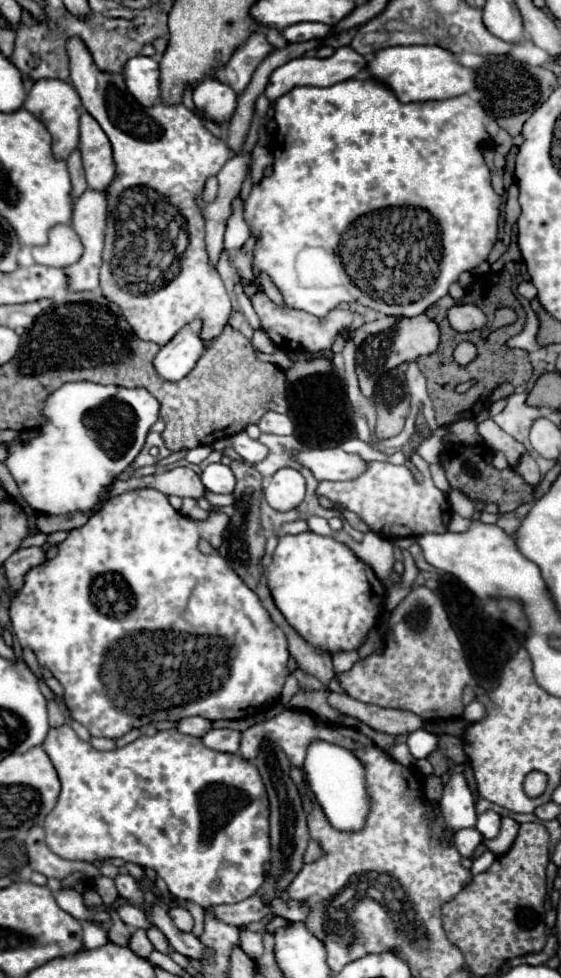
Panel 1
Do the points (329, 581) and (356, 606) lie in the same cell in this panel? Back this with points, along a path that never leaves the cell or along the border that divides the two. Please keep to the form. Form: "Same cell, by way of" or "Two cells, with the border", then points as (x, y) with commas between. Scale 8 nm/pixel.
Same cell, by way of (341, 579)

